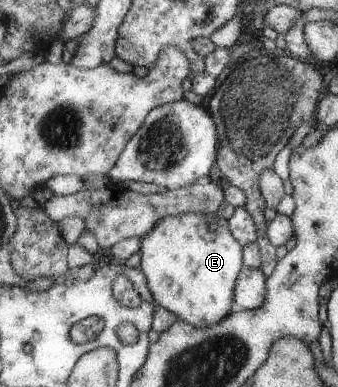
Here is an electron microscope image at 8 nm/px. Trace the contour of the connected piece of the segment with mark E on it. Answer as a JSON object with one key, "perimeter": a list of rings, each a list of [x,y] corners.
{"perimeter":[[[226,211],[166,216],[142,239],[140,267],[155,301],[199,327],[218,324],[235,310],[238,277],[245,269],[243,246],[230,230]]]}

